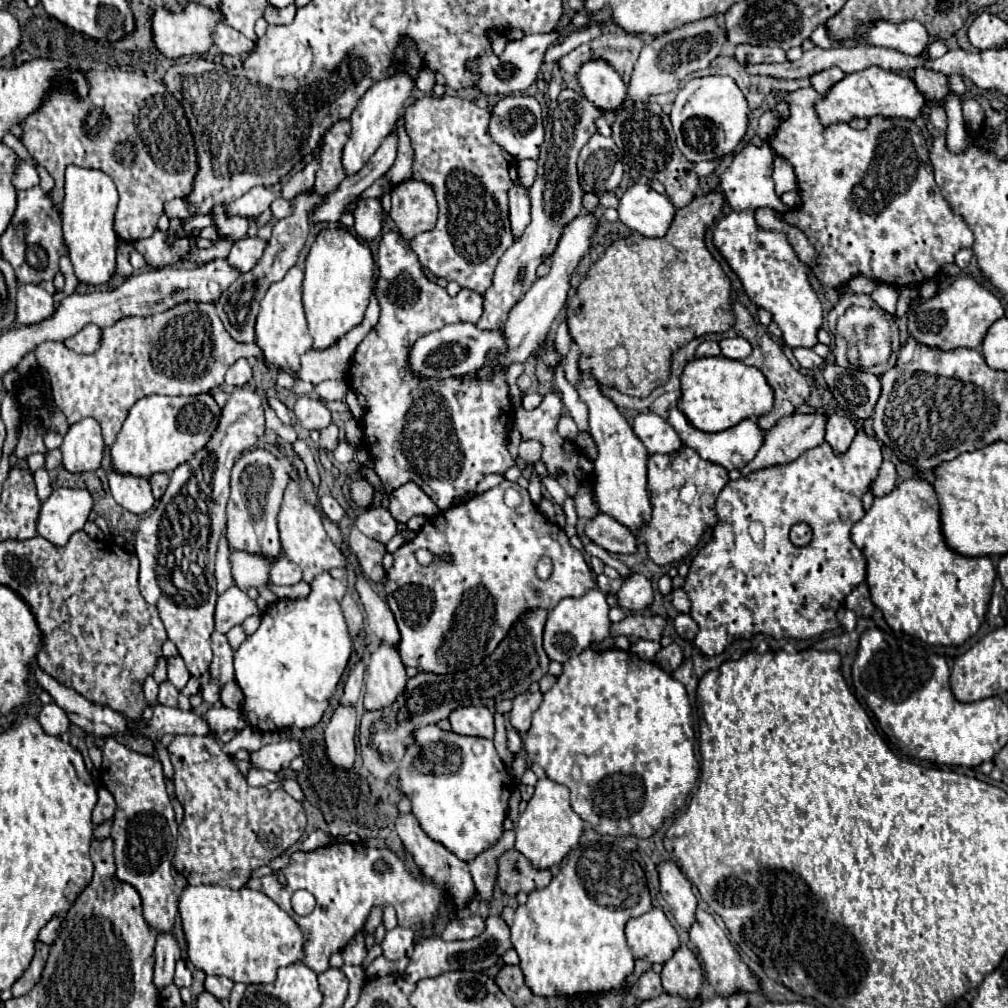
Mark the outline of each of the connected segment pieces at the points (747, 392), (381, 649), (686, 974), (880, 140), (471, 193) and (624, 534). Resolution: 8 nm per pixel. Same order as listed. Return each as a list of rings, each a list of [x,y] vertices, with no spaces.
[[[723,355],[693,359],[685,365],[681,375],[679,407],[693,427],[717,433],[737,425],[743,419],[767,415],[773,409],[773,387],[757,367],[745,365],[743,361],[727,359]]]
[[[379,645],[365,673],[365,709],[375,711],[389,707],[405,691],[405,665],[395,647]]]
[[[679,947],[679,951],[675,951],[675,955],[663,965],[661,981],[665,993],[679,995],[683,999],[695,999],[701,995],[703,969],[687,947]]]
[[[813,87],[798,89],[783,97],[783,101],[789,103],[791,115],[787,121],[781,121],[769,143],[773,151],[795,169],[799,205],[789,213],[779,213],[779,219],[807,235],[817,251],[817,267],[811,271],[825,287],[837,289],[853,277],[863,275],[877,283],[919,289],[925,281],[937,277],[943,265],[953,263],[959,249],[973,245],[971,229],[963,219],[953,215],[933,179],[929,149],[921,129],[913,119],[885,115],[867,119],[865,129],[853,129],[849,123],[823,127],[815,111],[819,99],[823,97]]]
[[[425,95],[407,107],[403,119],[415,151],[411,177],[431,185],[439,203],[439,221],[435,229],[429,233],[419,233],[411,241],[411,249],[417,253],[421,265],[433,275],[445,277],[447,281],[457,281],[461,287],[471,291],[485,293],[493,283],[493,271],[499,257],[513,245],[511,227],[507,223],[507,191],[513,187],[513,171],[517,171],[517,163],[487,135],[489,111],[477,107],[469,99],[457,95]]]
[[[595,515],[587,527],[587,537],[609,553],[637,553],[637,537],[611,515]]]

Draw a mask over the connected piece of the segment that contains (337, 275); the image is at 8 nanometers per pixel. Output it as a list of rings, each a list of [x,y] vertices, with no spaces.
[[[345,227],[323,229],[309,249],[305,259],[303,305],[309,321],[309,331],[315,339],[315,349],[331,347],[339,337],[363,321],[373,291],[373,253],[367,243],[359,241]]]

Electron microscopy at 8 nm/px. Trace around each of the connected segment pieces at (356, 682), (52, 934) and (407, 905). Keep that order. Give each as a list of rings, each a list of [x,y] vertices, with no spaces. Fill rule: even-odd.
[[[359,659],[357,665],[349,671],[349,677],[345,681],[345,695],[341,697],[341,703],[351,703],[351,705],[357,703],[363,689],[363,671],[365,671],[365,663],[363,659]]]
[[[53,917],[53,919],[41,929],[41,933],[39,933],[39,941],[51,945],[51,943],[55,941],[55,937],[57,937],[59,927],[61,927],[61,917]]]
[[[331,843],[327,847],[319,847],[315,851],[295,851],[289,855],[289,865],[281,869],[281,873],[287,877],[287,887],[281,887],[277,881],[277,873],[265,875],[261,879],[249,879],[245,887],[263,891],[267,897],[271,897],[283,911],[287,911],[303,929],[305,933],[305,957],[303,963],[323,973],[329,969],[329,957],[333,953],[343,951],[343,947],[363,929],[367,915],[373,905],[393,905],[397,911],[397,921],[401,927],[419,929],[425,925],[431,925],[435,921],[435,915],[439,907],[443,905],[443,891],[435,887],[431,881],[415,879],[407,873],[403,861],[389,849],[369,849],[365,845],[355,843]],[[377,861],[383,861],[387,865],[385,871],[377,871]],[[297,889],[305,889],[313,893],[317,905],[311,915],[297,915],[291,907],[291,895]]]

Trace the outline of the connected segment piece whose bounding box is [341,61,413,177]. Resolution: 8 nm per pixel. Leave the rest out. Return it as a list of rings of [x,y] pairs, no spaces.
[[[393,63],[397,73],[395,77],[387,79],[387,81],[379,81],[375,83],[359,101],[359,105],[355,107],[353,115],[351,115],[351,135],[343,147],[343,157],[341,157],[341,165],[345,169],[345,175],[351,177],[357,171],[361,171],[361,167],[371,159],[371,155],[377,151],[379,143],[383,141],[383,135],[387,135],[387,131],[391,131],[391,127],[397,123],[399,119],[399,111],[405,103],[405,99],[409,97],[411,89],[413,89],[413,81],[407,75],[405,69],[399,67],[399,63]]]

